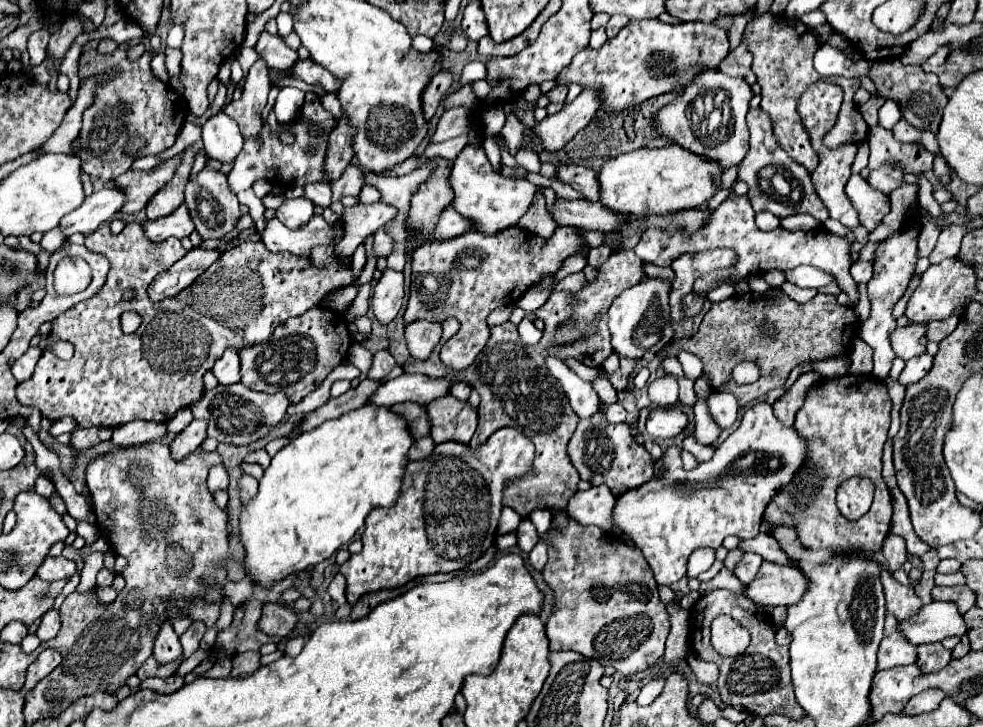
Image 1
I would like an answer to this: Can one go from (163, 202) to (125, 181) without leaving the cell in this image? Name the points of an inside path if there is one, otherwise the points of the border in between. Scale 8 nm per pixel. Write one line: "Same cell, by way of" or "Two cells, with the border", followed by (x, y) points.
Two cells, with the border (145, 209), (149, 200), (152, 200), (153, 196), (157, 195), (157, 192), (160, 192), (171, 182), (174, 173), (180, 166)

